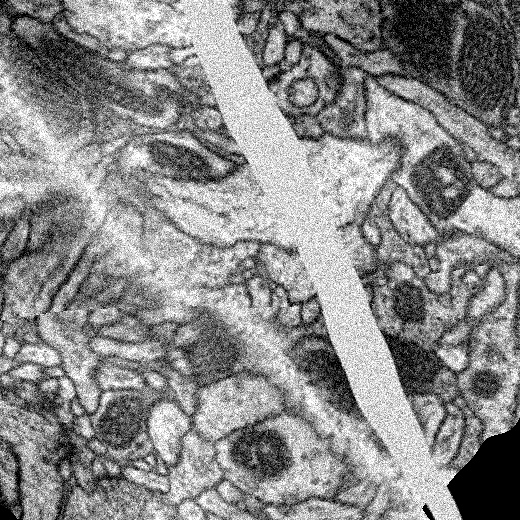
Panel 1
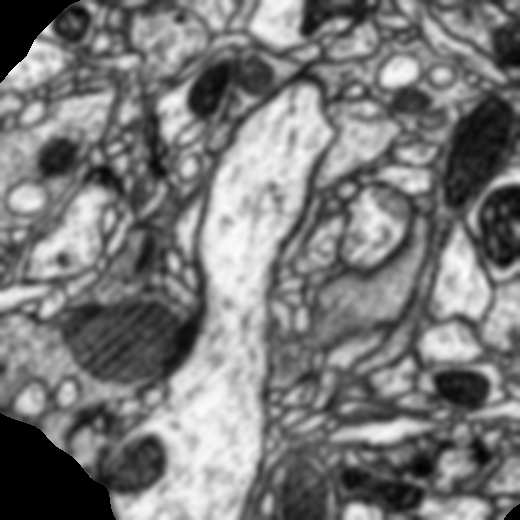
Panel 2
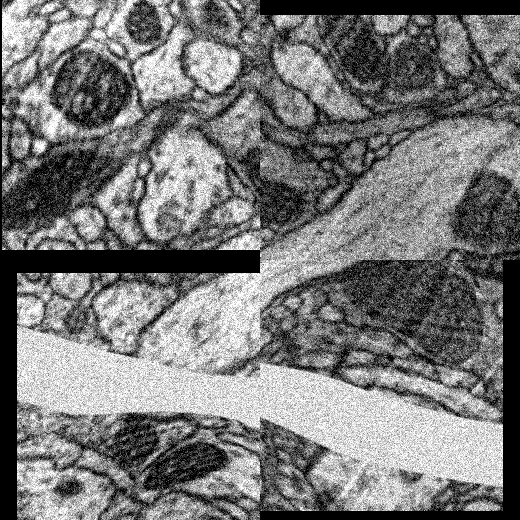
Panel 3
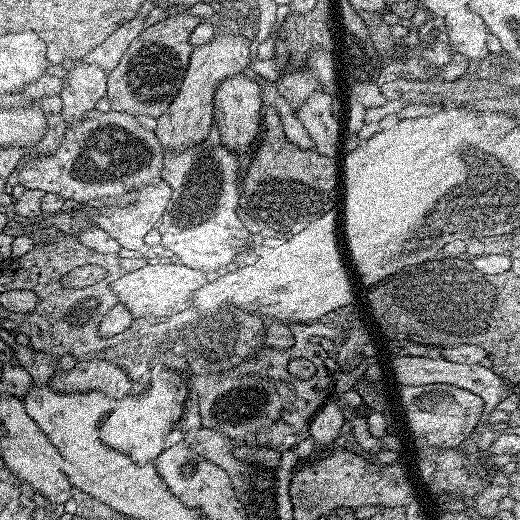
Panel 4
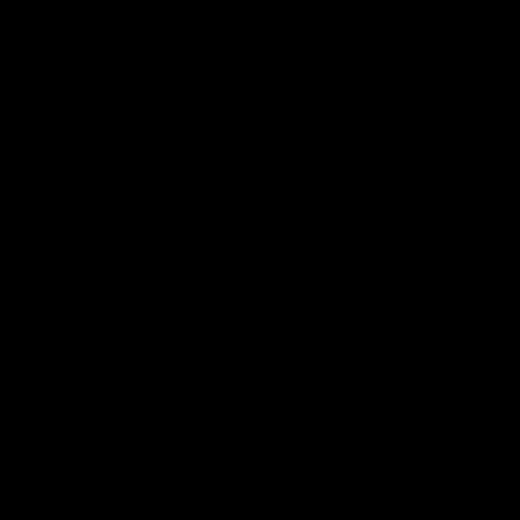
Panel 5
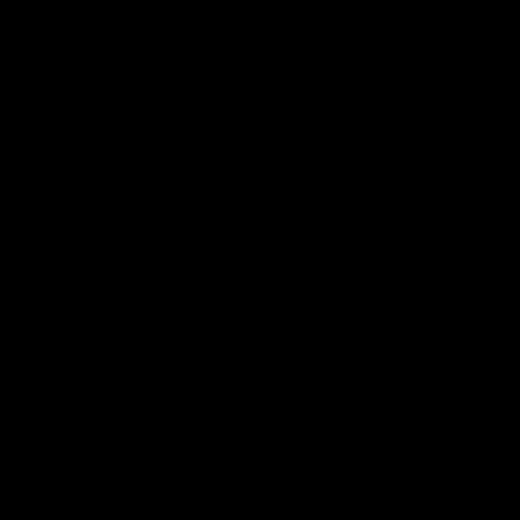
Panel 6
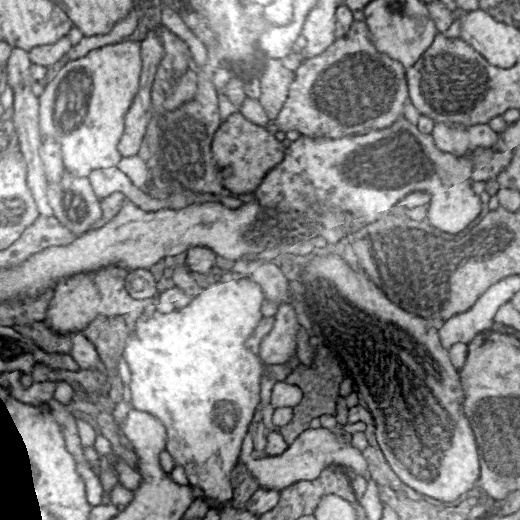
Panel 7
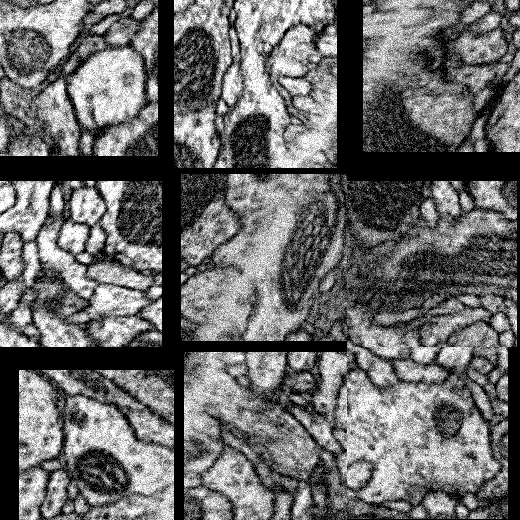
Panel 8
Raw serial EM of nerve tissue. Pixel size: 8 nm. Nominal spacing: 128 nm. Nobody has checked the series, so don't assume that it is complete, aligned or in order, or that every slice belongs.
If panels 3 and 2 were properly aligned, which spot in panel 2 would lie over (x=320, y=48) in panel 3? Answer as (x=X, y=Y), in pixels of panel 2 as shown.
(x=386, y=455)

